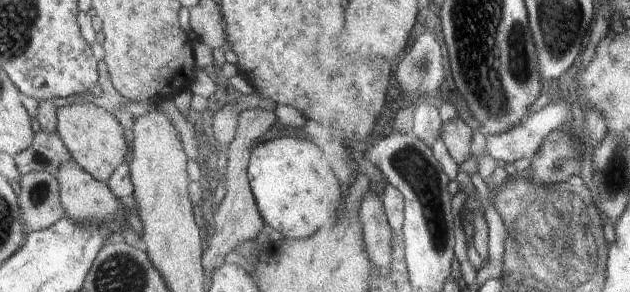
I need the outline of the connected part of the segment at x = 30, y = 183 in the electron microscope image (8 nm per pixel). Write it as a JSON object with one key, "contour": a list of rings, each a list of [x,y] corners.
{"contour":[[[30,172],[21,176],[18,183],[18,203],[27,232],[45,230],[64,217],[60,188],[54,174]]]}

